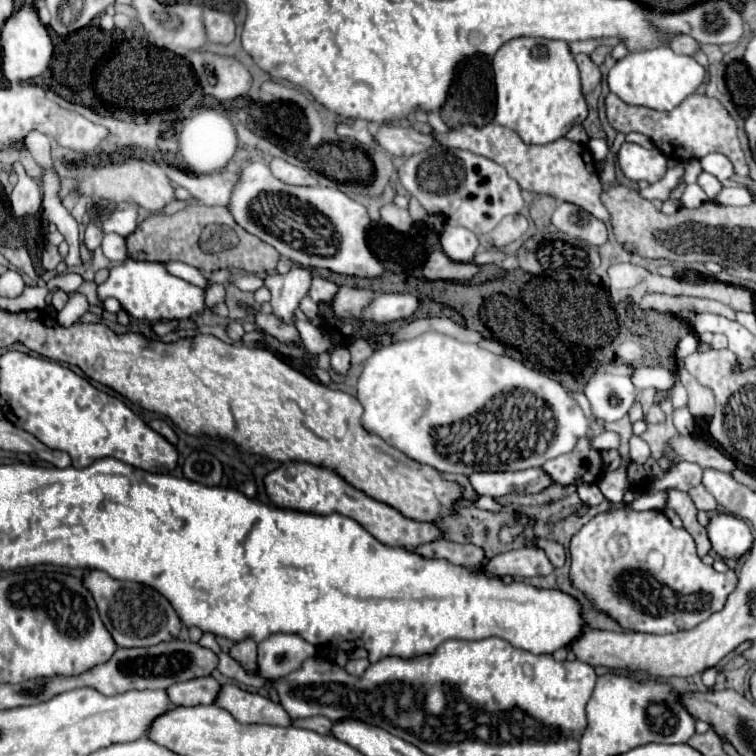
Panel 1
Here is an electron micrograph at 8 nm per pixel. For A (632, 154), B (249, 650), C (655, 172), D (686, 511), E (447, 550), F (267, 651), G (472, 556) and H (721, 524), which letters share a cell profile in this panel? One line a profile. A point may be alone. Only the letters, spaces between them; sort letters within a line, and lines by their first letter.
A C
B
D
E G
F
H

